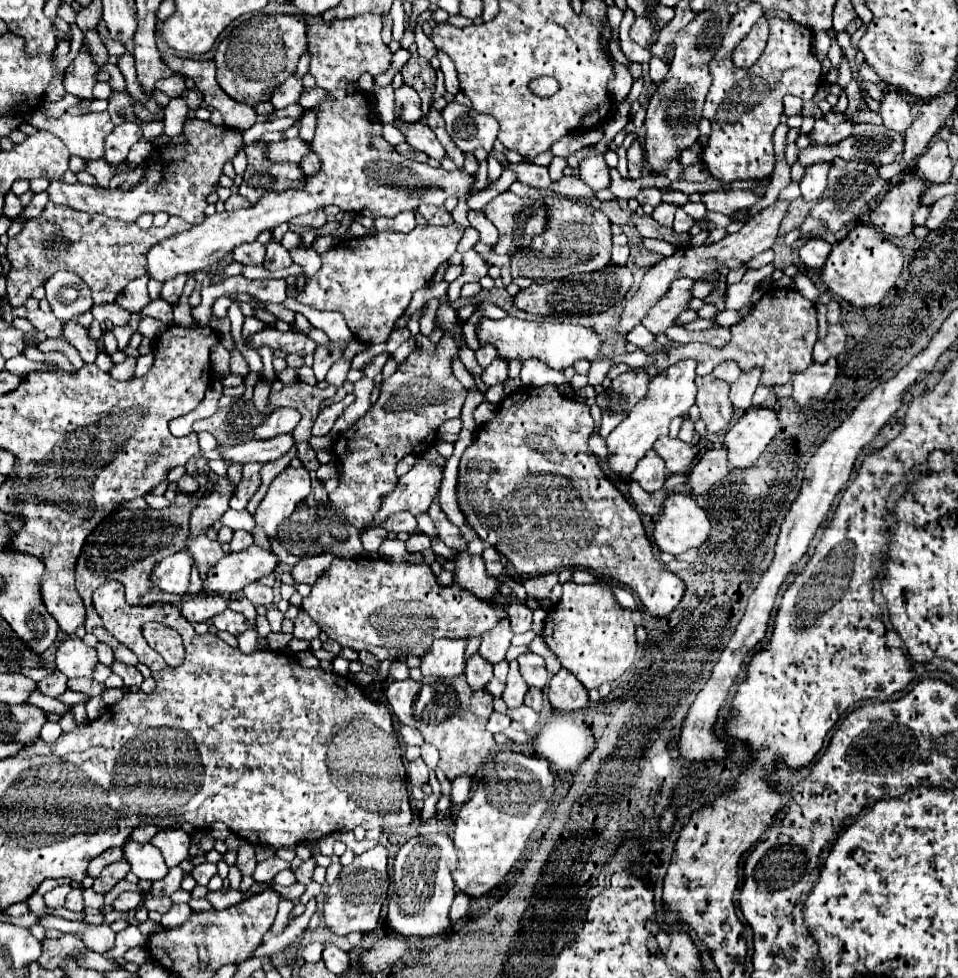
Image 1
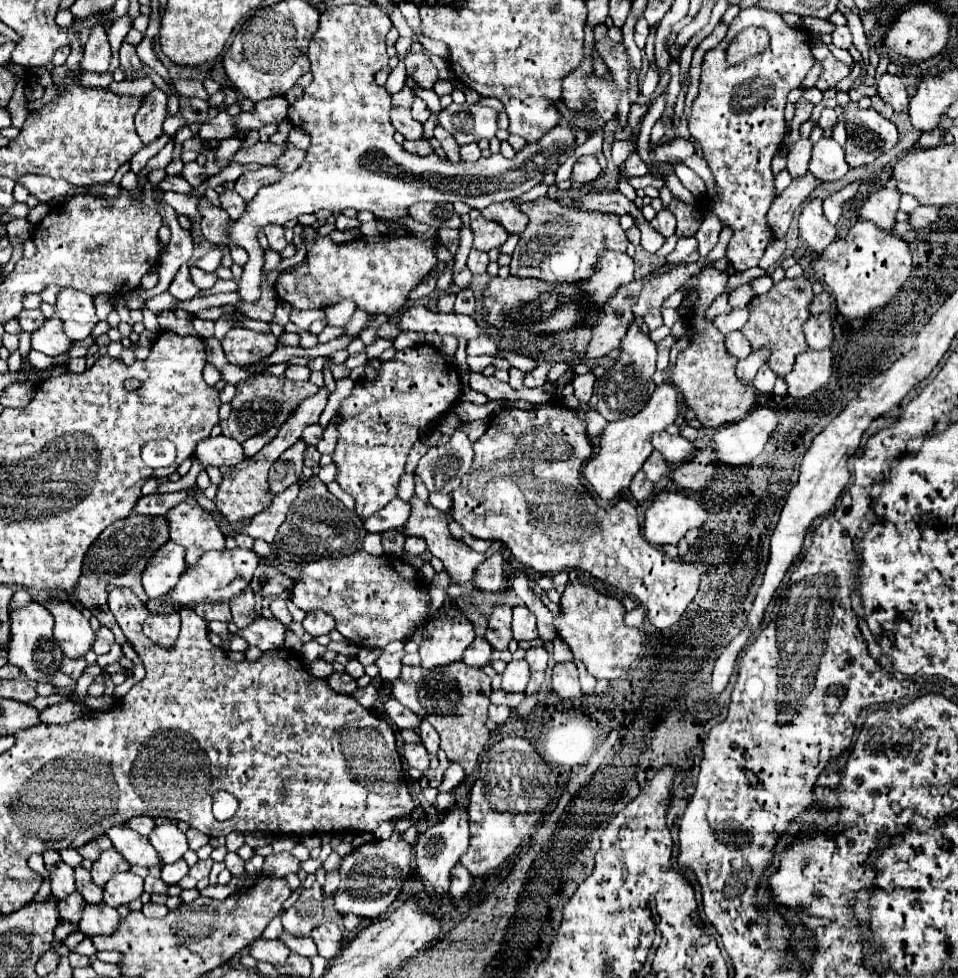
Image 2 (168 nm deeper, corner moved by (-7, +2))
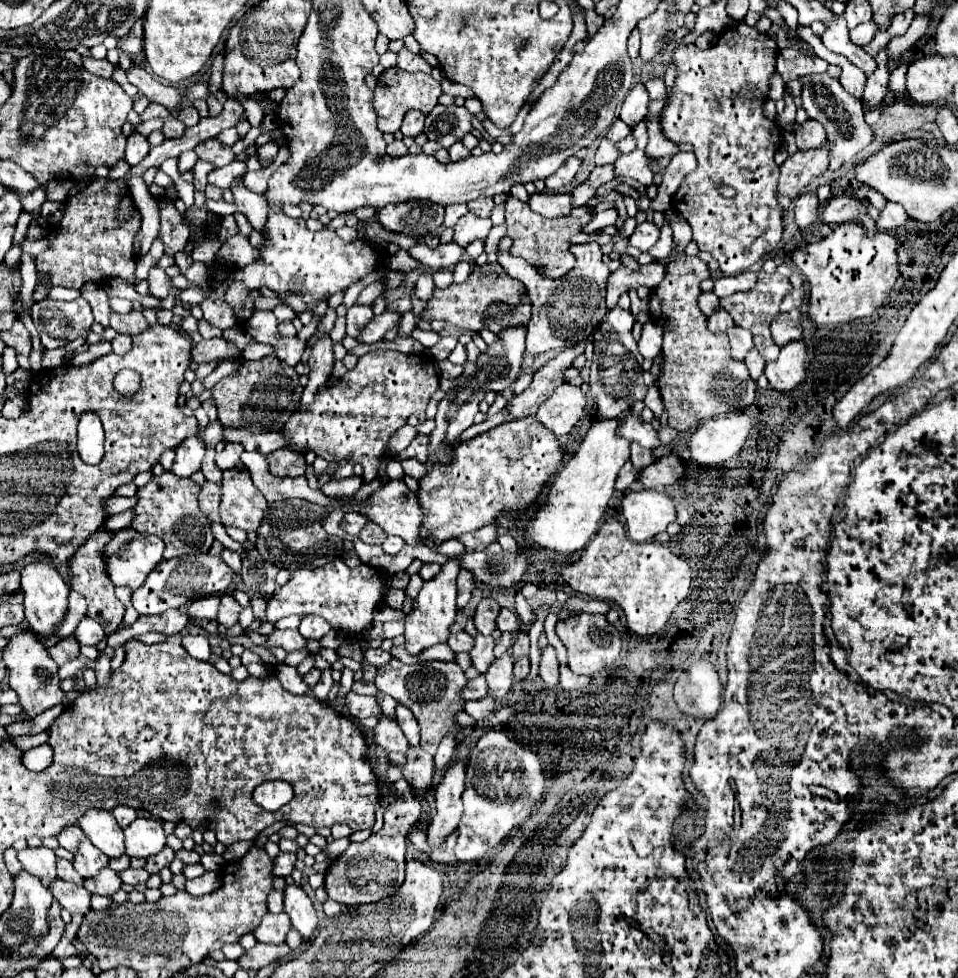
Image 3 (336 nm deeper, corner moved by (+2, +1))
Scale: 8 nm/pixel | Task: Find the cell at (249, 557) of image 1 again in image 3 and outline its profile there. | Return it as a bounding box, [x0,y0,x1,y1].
[132,553,234,615]

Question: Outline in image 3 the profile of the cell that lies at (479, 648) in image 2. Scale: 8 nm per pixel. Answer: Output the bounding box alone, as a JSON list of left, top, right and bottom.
[448,631,474,651]

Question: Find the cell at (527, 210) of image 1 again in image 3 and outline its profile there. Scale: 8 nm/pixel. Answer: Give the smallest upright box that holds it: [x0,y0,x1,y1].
[468,197,494,217]

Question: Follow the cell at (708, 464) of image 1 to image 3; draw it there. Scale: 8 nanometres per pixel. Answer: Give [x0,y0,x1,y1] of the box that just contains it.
[638,455,684,487]

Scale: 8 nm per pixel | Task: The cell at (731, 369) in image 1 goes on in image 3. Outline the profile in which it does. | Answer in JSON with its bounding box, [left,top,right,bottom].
[708,307,732,331]

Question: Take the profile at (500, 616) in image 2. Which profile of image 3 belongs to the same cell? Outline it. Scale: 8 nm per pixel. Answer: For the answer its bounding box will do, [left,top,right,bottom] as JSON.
[474,599,500,635]

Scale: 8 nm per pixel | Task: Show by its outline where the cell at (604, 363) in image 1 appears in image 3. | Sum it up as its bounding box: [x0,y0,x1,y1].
[536,383,586,439]

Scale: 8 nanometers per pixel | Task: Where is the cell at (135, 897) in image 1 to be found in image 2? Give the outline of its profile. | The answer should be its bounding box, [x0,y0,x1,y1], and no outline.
[105,872,143,908]

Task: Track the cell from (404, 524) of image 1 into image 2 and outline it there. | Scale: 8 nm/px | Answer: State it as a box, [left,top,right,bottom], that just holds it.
[363,498,411,532]

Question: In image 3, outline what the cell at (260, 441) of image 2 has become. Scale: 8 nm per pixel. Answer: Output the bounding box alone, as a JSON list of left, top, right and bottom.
[216,443,244,471]

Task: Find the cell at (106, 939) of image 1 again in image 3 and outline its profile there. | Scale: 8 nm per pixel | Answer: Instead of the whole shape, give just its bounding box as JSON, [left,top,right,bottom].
[50,879,90,915]

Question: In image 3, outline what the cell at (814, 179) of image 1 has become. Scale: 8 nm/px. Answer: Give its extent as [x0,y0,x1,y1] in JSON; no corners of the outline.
[794,119,826,149]

